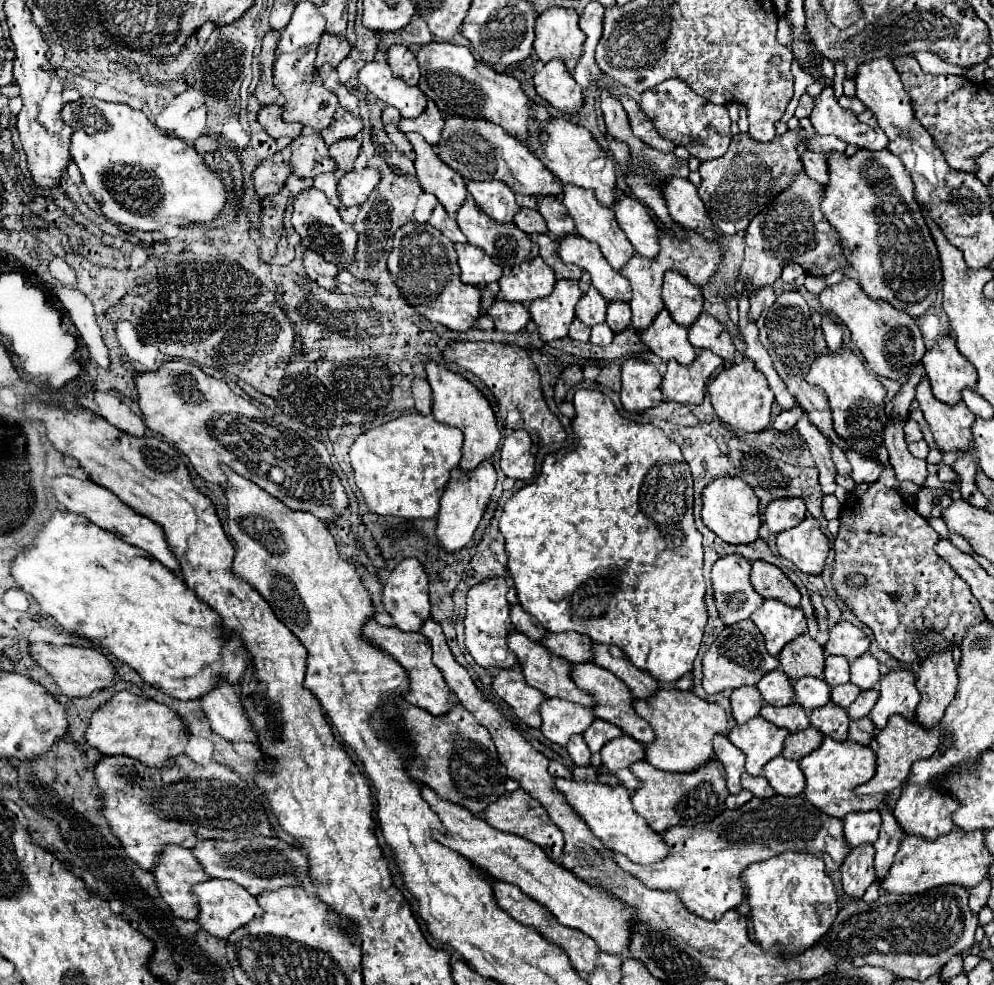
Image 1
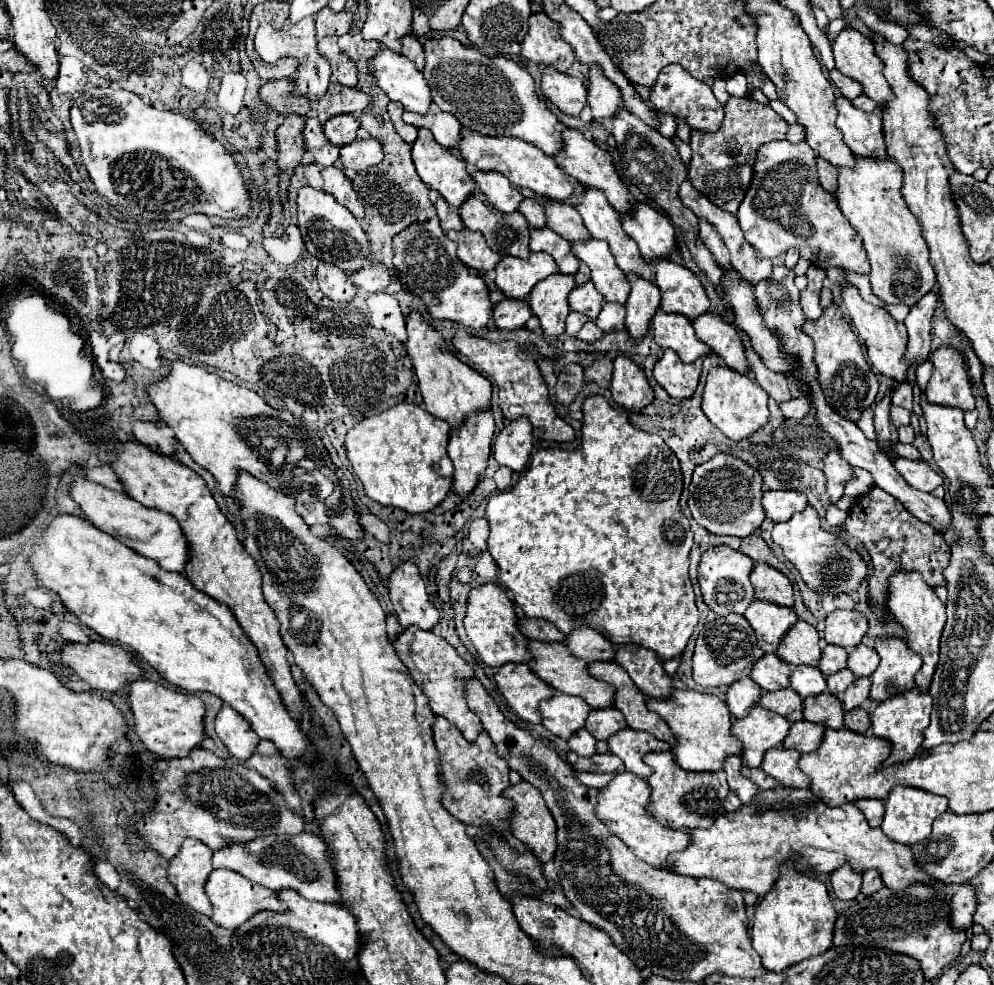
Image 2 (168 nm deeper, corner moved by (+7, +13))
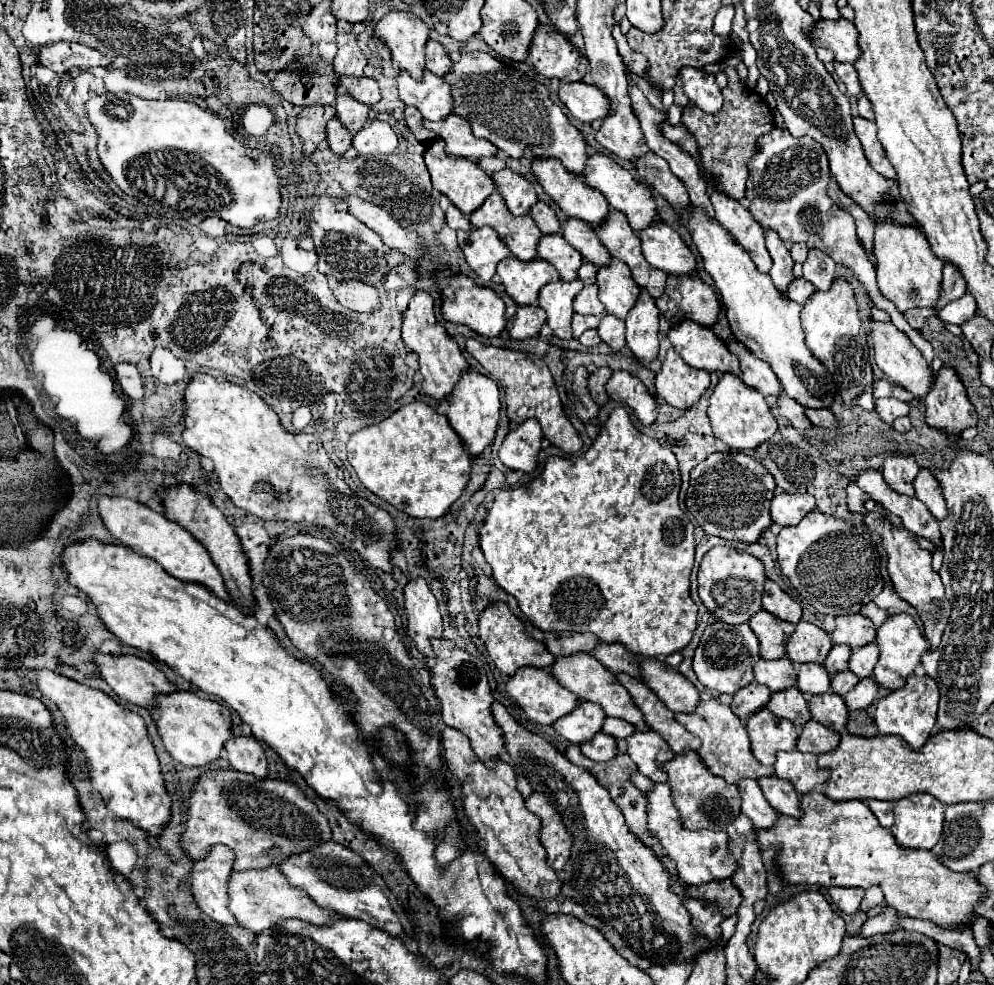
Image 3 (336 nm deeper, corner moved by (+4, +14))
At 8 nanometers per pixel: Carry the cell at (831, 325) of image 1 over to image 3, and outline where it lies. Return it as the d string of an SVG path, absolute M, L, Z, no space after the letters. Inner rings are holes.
M811 249L803 263L803 277L811 281L819 291L827 291L835 279L835 261L825 253Z

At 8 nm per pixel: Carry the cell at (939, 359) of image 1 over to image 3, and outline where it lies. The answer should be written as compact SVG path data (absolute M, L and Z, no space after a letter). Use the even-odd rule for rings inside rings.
M943 365L937 371L937 381L925 397L927 425L947 433L961 433L977 423L975 407L971 405L967 391L951 365Z

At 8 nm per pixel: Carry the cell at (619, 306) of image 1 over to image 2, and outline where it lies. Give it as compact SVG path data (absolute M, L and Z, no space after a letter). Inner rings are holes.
M606 302L594 322L602 332L622 330L624 328L624 306L616 304L616 302Z

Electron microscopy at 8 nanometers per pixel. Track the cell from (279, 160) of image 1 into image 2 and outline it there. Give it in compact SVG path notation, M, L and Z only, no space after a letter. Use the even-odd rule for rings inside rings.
M290 114L282 122L282 126L276 130L278 138L278 166L282 170L294 170L306 152L304 148L304 136L302 130L306 126L306 116Z

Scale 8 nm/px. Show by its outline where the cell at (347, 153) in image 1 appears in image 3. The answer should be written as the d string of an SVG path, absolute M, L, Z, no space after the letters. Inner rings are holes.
M345 93L337 95L335 109L337 109L337 119L345 125L345 129L349 129L351 135L355 135L357 131L361 131L363 125L367 123L369 107L363 105L363 103L359 103L359 101L355 101L355 99L351 99Z

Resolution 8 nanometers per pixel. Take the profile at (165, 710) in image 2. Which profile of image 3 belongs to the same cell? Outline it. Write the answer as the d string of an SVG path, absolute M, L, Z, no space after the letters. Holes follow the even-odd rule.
M191 691L157 695L155 705L151 707L151 717L157 725L157 733L167 753L185 767L203 767L207 763L213 763L221 755L225 741L233 737L229 731L231 727L229 709L217 701L203 699Z

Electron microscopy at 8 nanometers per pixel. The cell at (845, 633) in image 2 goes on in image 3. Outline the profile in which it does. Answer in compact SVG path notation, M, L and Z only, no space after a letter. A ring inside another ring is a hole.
M853 613L853 615L839 615L835 621L837 627L831 633L833 643L845 643L851 649L857 649L875 641L877 629L869 617L863 617L861 613Z

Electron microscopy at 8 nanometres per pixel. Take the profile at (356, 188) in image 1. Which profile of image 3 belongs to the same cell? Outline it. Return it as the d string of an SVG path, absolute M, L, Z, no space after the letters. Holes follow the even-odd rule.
M373 119L353 137L353 149L357 155L393 153L397 149L397 135L389 123Z

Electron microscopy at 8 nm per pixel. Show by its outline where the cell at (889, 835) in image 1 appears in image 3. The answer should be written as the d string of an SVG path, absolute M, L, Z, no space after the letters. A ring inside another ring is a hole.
M873 887L873 889L867 889L867 893L865 893L863 901L861 901L861 911L867 911L867 909L871 909L875 905L883 905L883 893L881 893L881 889Z

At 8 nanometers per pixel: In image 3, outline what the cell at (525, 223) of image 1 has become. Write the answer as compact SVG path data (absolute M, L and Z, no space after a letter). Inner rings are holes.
M537 201L533 205L533 209L529 209L529 215L535 219L535 223L537 223L537 227L541 229L543 235L551 235L551 233L559 231L559 219L547 203Z

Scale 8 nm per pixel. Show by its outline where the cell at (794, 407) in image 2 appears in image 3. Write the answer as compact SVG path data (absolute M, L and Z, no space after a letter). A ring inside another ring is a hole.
M805 409L807 419L811 421L811 425L821 425L821 427L835 427L835 417L829 409Z

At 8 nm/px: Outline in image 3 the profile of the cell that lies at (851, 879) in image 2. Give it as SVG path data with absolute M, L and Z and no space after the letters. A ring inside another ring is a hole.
M831 887L829 895L833 903L843 911L843 913L855 913L861 905L861 899L865 895L863 889L849 889L849 887Z

